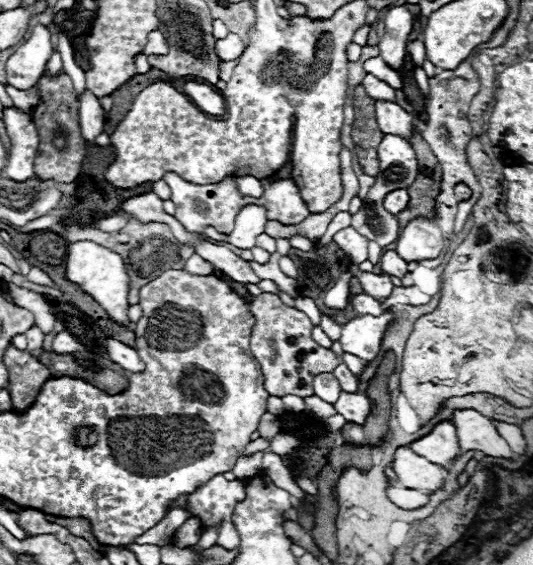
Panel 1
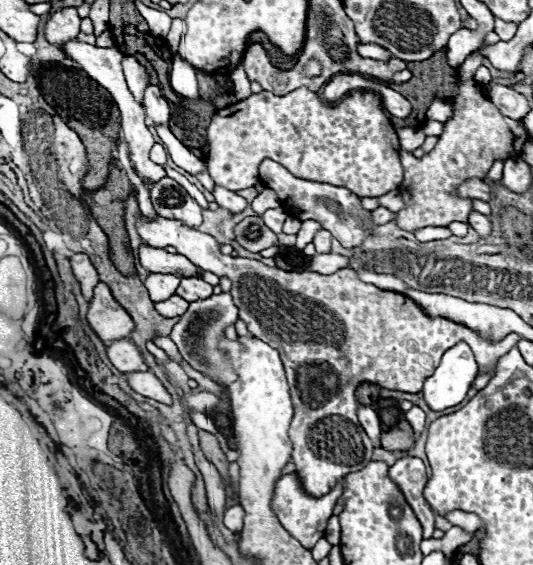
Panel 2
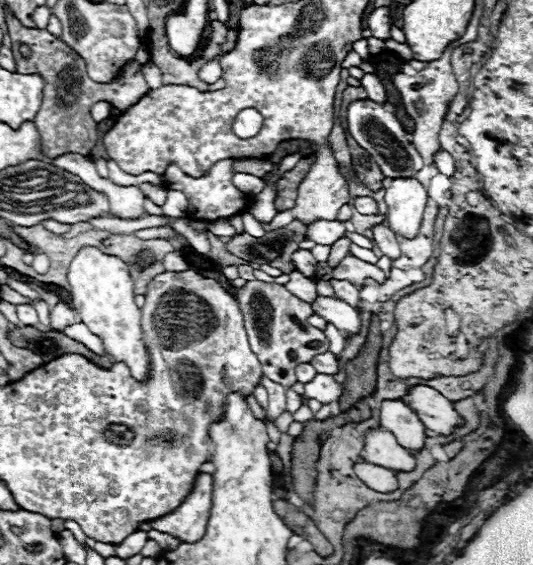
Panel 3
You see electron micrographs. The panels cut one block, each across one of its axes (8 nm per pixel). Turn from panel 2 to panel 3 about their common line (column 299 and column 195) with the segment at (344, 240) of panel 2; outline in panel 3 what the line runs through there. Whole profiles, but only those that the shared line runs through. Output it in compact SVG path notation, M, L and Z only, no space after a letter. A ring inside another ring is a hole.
M220 160L220 162L216 162L200 178L188 176L176 164L168 164L168 168L164 172L164 182L168 184L168 188L180 190L180 192L186 194L188 204L190 204L190 208L188 208L188 216L190 218L198 218L198 220L218 220L218 218L228 218L232 214L240 214L242 208L248 204L248 196L242 194L232 184L232 176L234 176L234 172L232 172L232 160Z

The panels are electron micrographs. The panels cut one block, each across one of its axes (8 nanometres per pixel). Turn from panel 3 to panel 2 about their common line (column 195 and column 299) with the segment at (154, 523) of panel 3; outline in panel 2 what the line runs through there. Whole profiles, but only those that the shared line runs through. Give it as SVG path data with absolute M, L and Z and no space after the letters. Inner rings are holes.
M286 474L282 478L276 480L274 484L274 496L272 496L272 510L276 512L276 516L280 518L282 526L304 546L304 548L312 548L322 536L324 536L324 530L326 530L326 522L328 518L332 516L332 508L342 492L342 484L344 480L338 480L336 488L328 494L324 494L322 498L312 498L308 496L302 486L300 486L300 480L296 474Z

